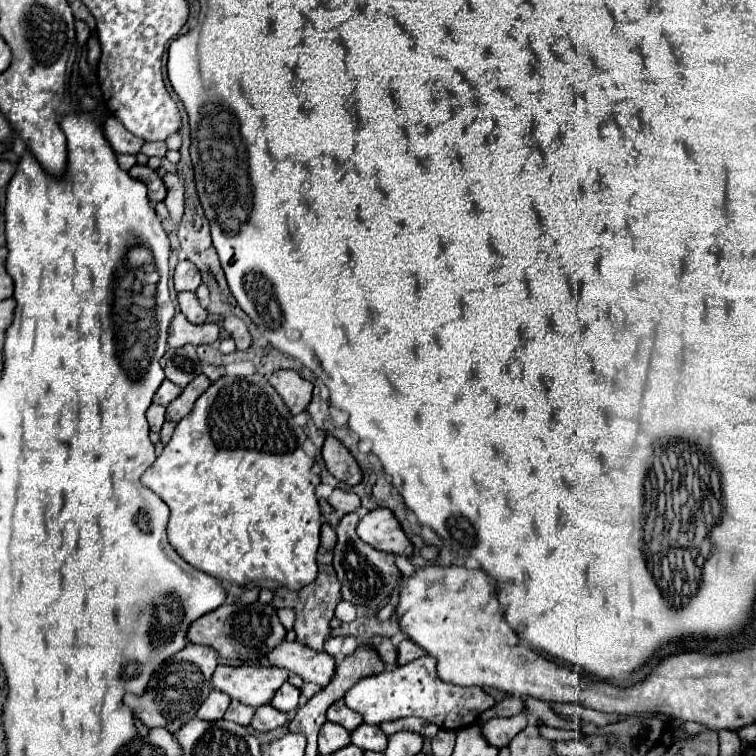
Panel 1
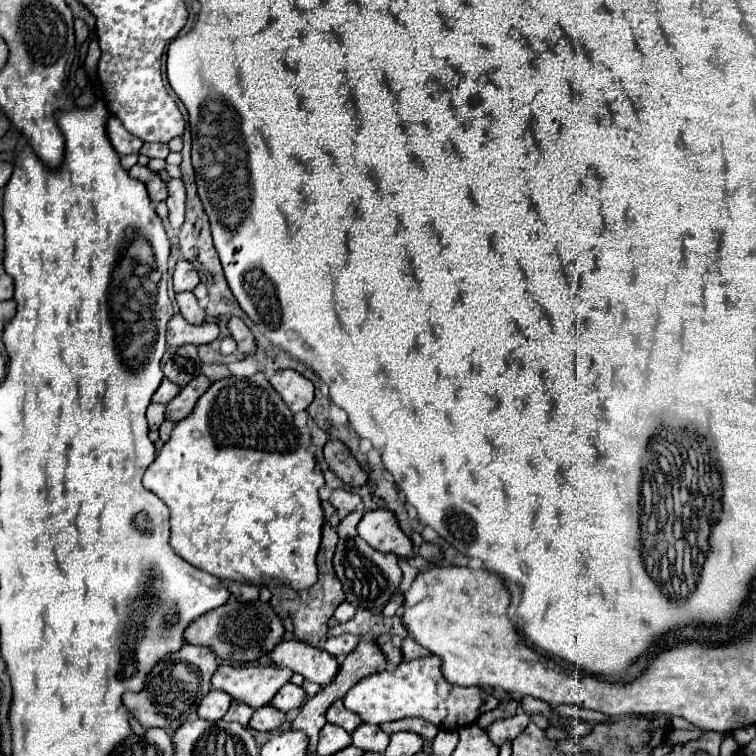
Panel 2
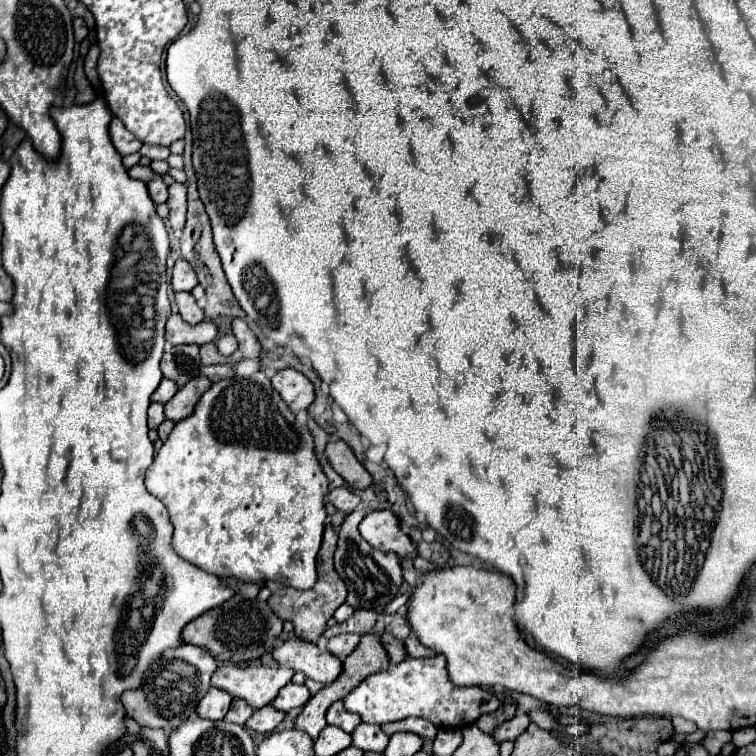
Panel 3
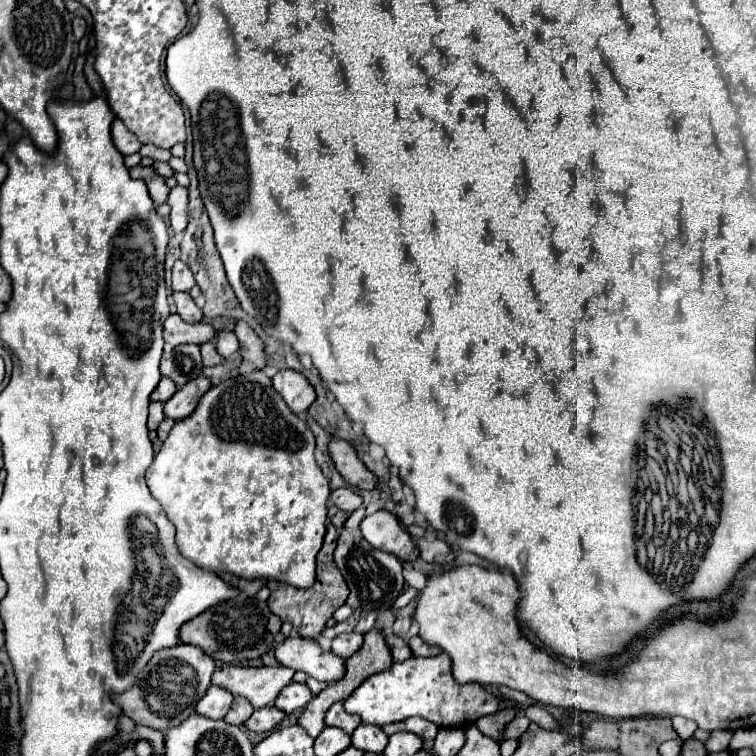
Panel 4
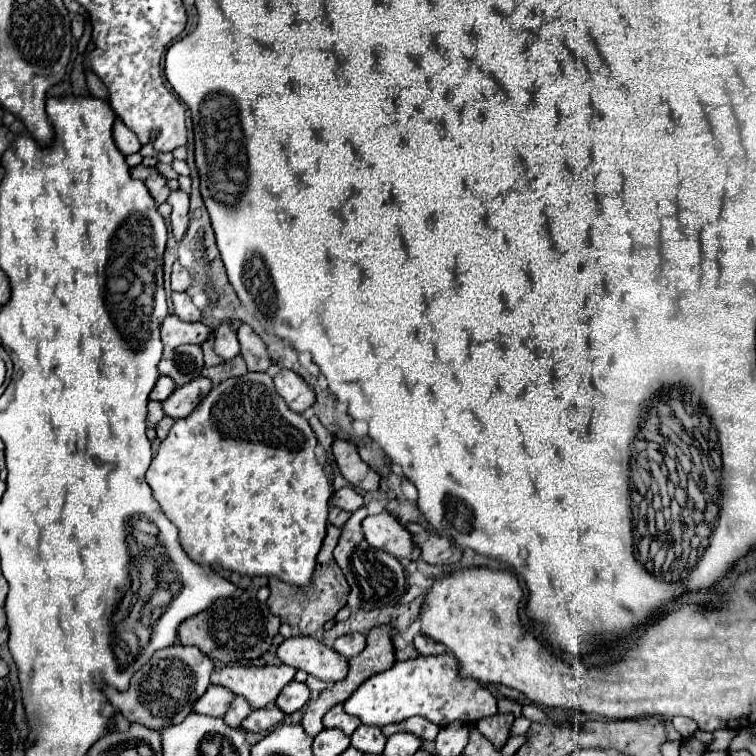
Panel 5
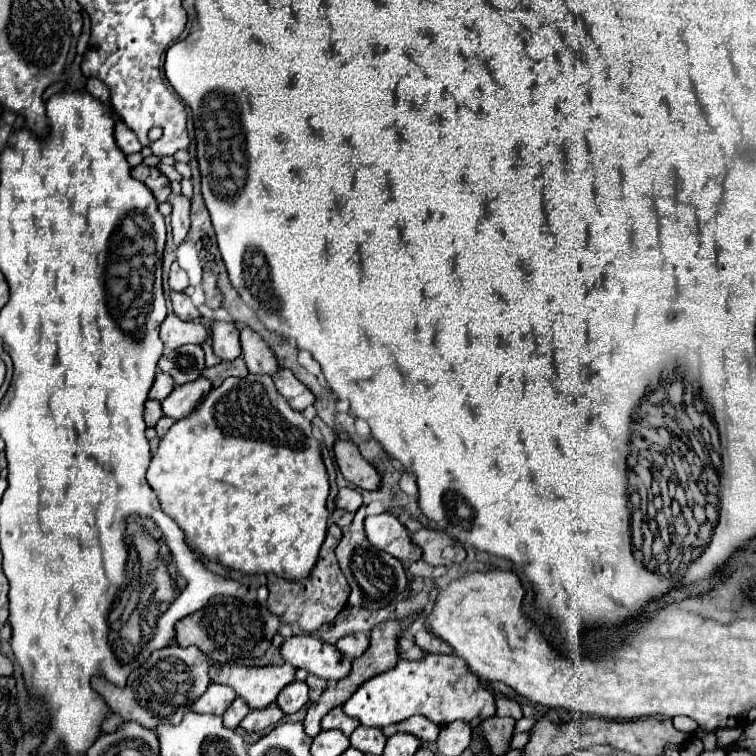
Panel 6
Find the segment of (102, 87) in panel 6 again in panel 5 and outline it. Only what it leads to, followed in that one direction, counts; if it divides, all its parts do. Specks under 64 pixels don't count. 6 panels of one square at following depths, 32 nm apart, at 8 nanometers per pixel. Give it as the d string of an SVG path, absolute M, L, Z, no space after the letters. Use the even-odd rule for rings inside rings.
M88 72L88 76L86 76L86 84L90 94L94 95L94 97L100 99L108 98L108 89L106 88L102 80L100 80L98 76L94 76L92 72Z

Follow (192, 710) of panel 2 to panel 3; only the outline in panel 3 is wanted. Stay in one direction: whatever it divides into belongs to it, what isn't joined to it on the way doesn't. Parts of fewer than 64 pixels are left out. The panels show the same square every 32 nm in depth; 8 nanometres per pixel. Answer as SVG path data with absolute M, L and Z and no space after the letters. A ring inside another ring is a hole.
M180 644L174 650L162 652L152 666L146 670L142 686L136 690L128 690L120 696L124 710L130 718L134 718L140 726L162 728L166 734L176 730L190 714L196 712L196 704L210 688L210 676L216 670L216 660L210 652L200 646Z

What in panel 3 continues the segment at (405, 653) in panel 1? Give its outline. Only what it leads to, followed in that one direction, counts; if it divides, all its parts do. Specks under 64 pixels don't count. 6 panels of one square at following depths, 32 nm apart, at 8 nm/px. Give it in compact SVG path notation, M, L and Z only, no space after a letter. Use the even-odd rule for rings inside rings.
M406 640L406 644L408 644L408 654L410 656L416 656L416 658L420 658L420 656L434 656L436 652L432 652L430 648L424 648L418 640Z

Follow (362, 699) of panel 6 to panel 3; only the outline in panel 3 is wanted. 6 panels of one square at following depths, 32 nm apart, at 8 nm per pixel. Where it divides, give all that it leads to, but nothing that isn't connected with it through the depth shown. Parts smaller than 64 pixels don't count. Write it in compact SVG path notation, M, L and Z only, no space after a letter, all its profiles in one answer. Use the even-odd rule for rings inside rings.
M432 656L432 658L406 658L404 662L396 664L392 670L384 670L378 674L368 676L360 686L356 686L346 698L344 698L344 708L348 712L354 712L362 718L362 722L368 724L386 724L398 722L410 716L420 716L436 724L438 728L464 728L466 724L474 724L482 714L490 714L500 708L500 700L486 692L480 686L456 686L452 680L448 680L448 670L444 656Z

